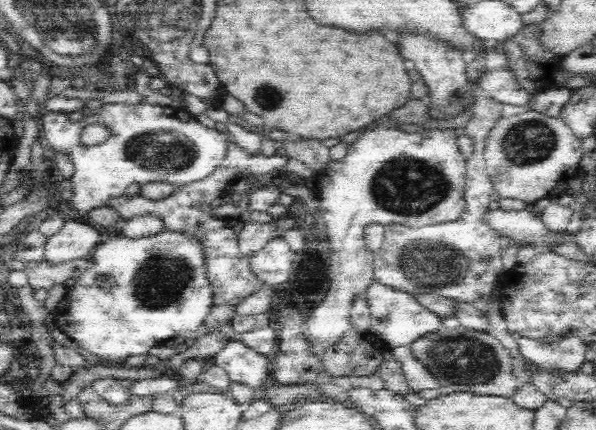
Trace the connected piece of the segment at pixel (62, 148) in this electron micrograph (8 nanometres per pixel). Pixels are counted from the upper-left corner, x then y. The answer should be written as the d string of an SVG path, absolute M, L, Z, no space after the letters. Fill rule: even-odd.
M145 102L139 106L109 104L89 120L77 124L71 122L67 114L45 112L43 130L51 148L57 152L67 152L75 166L75 174L71 178L73 194L67 200L69 208L75 212L91 212L103 208L103 202L107 198L119 196L133 182L145 184L167 180L181 188L209 178L227 160L231 144L227 134L203 126L183 108L169 110ZM91 124L107 126L111 130L107 142L97 146L85 146L81 142L83 128Z

